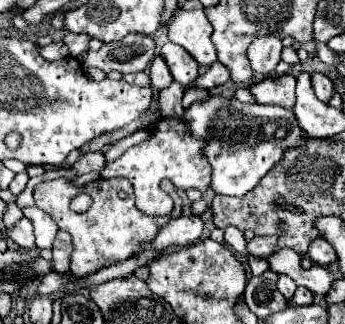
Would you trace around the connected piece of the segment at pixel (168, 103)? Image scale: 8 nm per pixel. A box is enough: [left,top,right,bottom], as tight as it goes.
[158,80,186,118]

